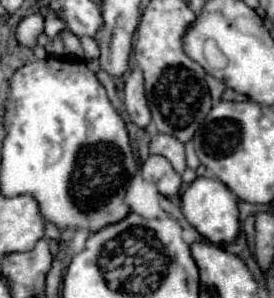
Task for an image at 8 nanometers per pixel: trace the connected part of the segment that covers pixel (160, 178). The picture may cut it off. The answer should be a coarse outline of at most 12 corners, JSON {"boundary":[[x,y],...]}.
{"boundary":[[148,156],[140,176],[164,196],[176,196],[180,174],[164,156]]}

